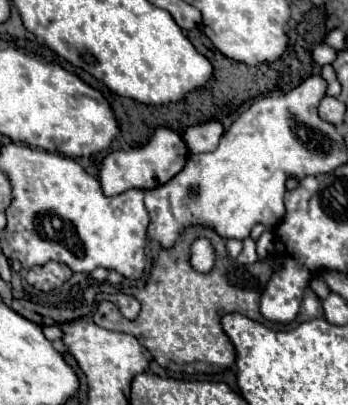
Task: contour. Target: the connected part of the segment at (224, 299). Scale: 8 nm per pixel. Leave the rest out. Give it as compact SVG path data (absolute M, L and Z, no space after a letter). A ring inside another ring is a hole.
M191 225L185 227L175 245L161 249L157 263L149 271L149 279L143 287L131 287L131 295L141 301L141 311L135 321L121 317L117 307L109 301L99 303L97 323L111 329L139 337L139 343L149 349L151 357L165 369L177 373L219 373L233 365L235 351L231 341L221 329L221 315L239 311L255 321L265 321L259 313L259 295L265 287L267 275L271 275L275 263L257 261L253 265L239 265L227 255L225 239L211 227ZM195 237L209 237L213 241L217 261L211 273L203 275L189 265L189 245Z

